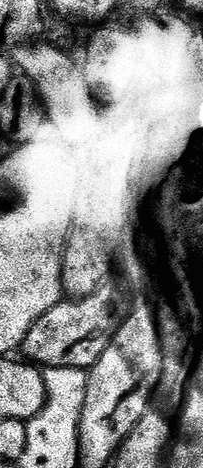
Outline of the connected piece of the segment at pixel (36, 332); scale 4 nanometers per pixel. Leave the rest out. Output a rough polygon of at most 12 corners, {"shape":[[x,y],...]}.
{"shape":[[107,282],[60,302],[20,352],[39,369],[89,370],[118,329]]}

